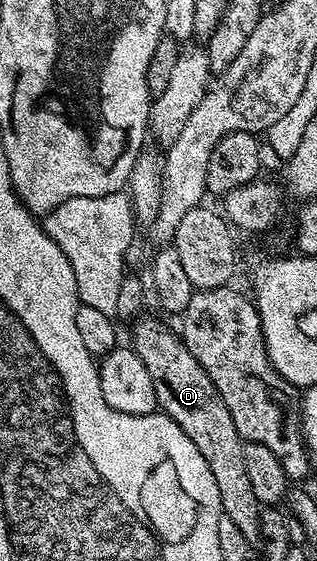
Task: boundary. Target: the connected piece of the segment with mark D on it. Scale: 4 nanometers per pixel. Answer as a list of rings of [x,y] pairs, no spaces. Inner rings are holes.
[[[137,318],[131,324],[130,346],[138,353],[138,357],[142,357],[142,365],[146,365],[150,381],[154,381],[156,406],[180,426],[182,433],[186,433],[194,445],[198,445],[198,453],[206,457],[206,465],[210,465],[210,473],[214,473],[214,485],[218,485],[223,518],[233,522],[242,531],[249,545],[255,544],[261,538],[262,505],[254,494],[254,488],[250,486],[244,456],[245,440],[240,438],[238,429],[234,429],[234,417],[230,409],[226,409],[226,401],[222,401],[214,381],[210,381],[206,369],[194,361],[194,353],[186,349],[179,334],[156,319],[144,318]]]

